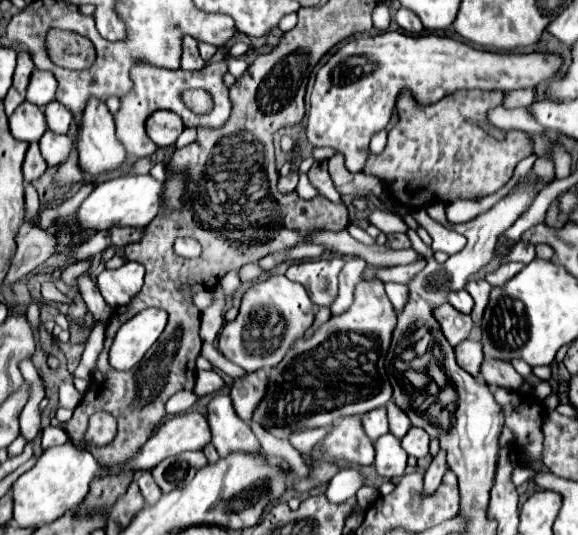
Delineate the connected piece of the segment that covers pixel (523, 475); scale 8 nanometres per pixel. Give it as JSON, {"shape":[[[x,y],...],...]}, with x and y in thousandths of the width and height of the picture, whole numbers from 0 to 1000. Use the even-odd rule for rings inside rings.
{"shape":[[[896,869],[886,884],[884,897],[893,908],[898,908],[907,901],[917,897],[920,890],[922,880],[919,880],[917,877],[910,877],[910,873]]]}

